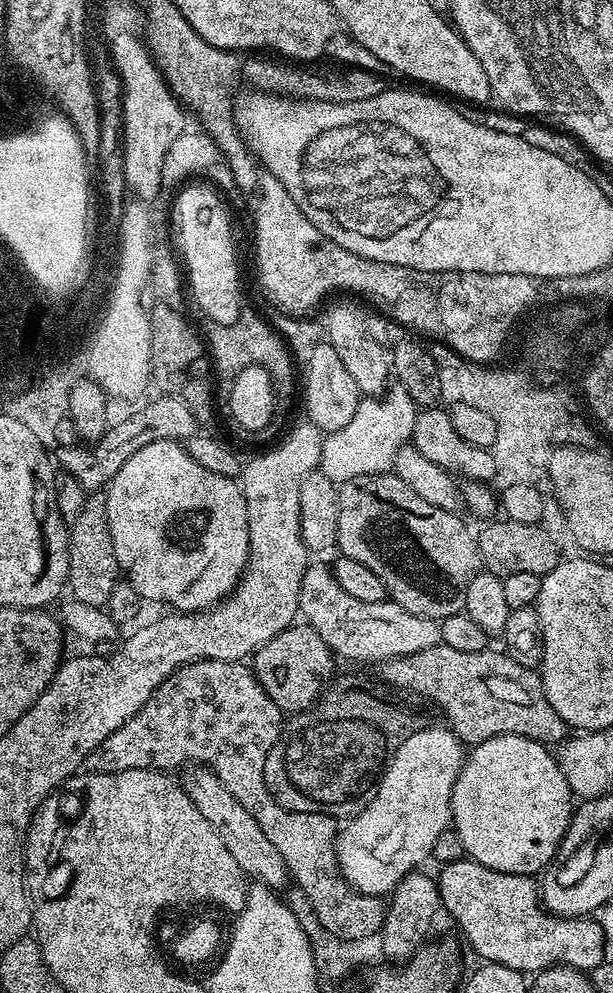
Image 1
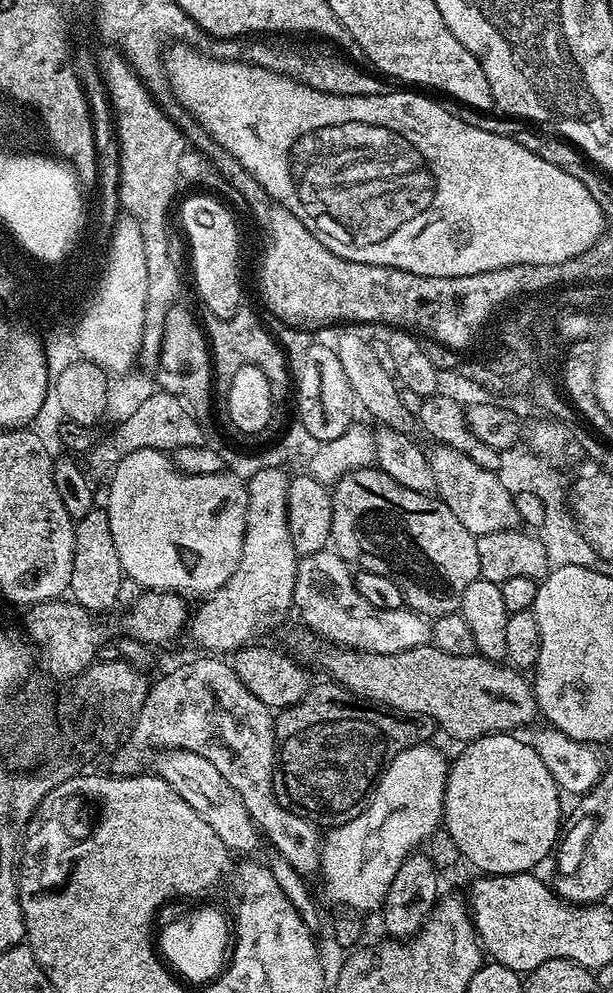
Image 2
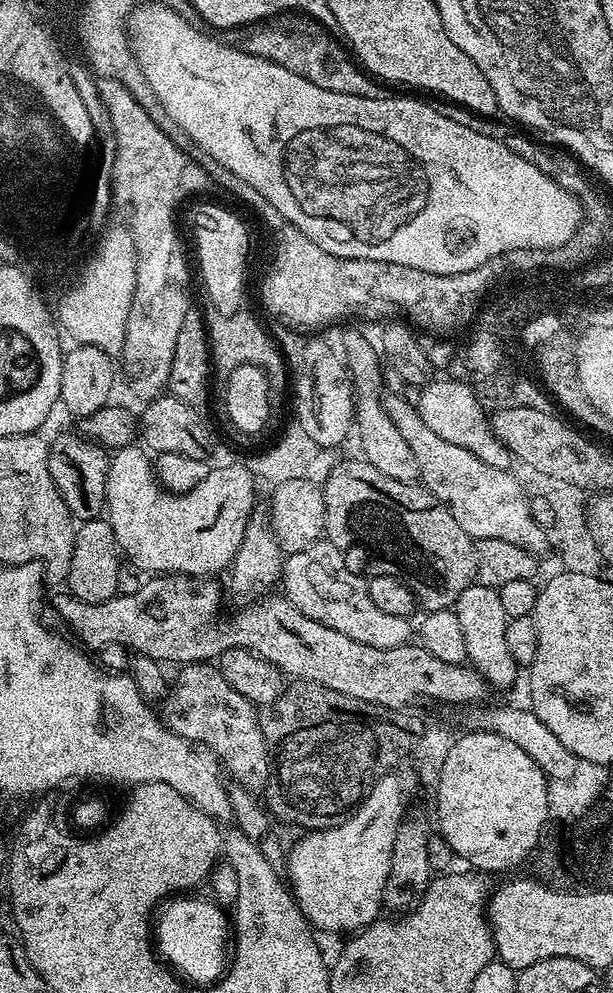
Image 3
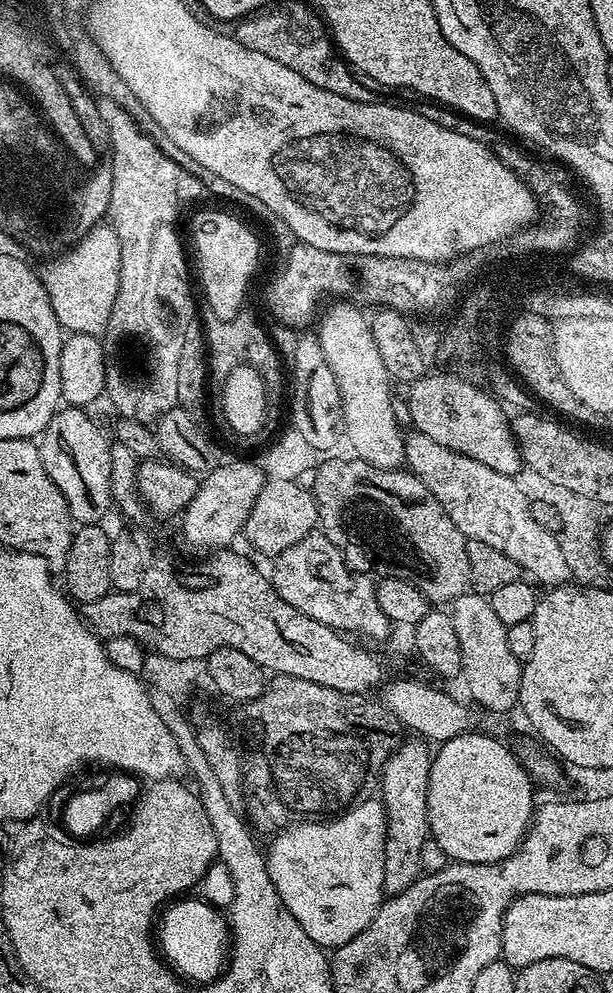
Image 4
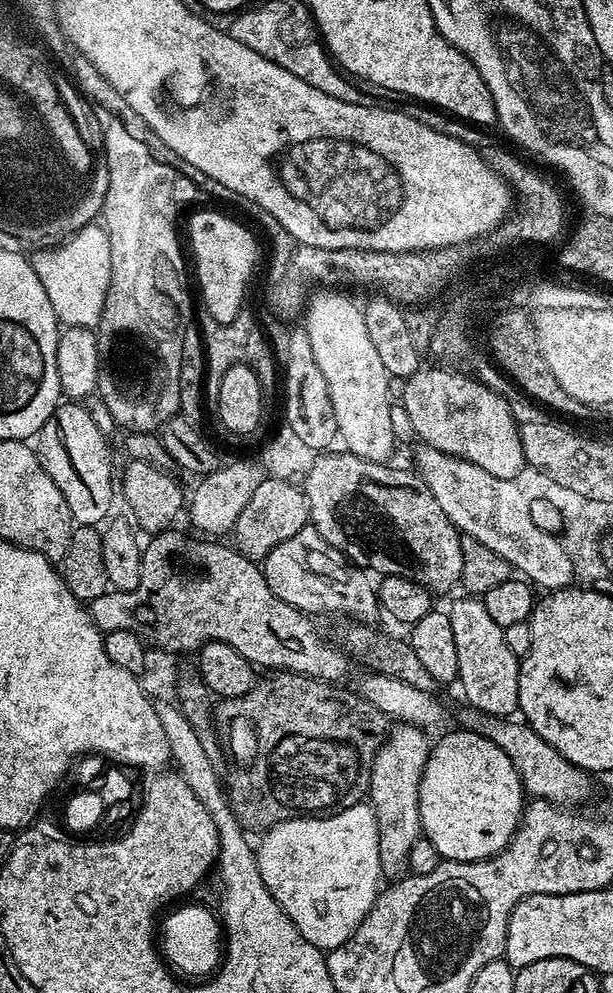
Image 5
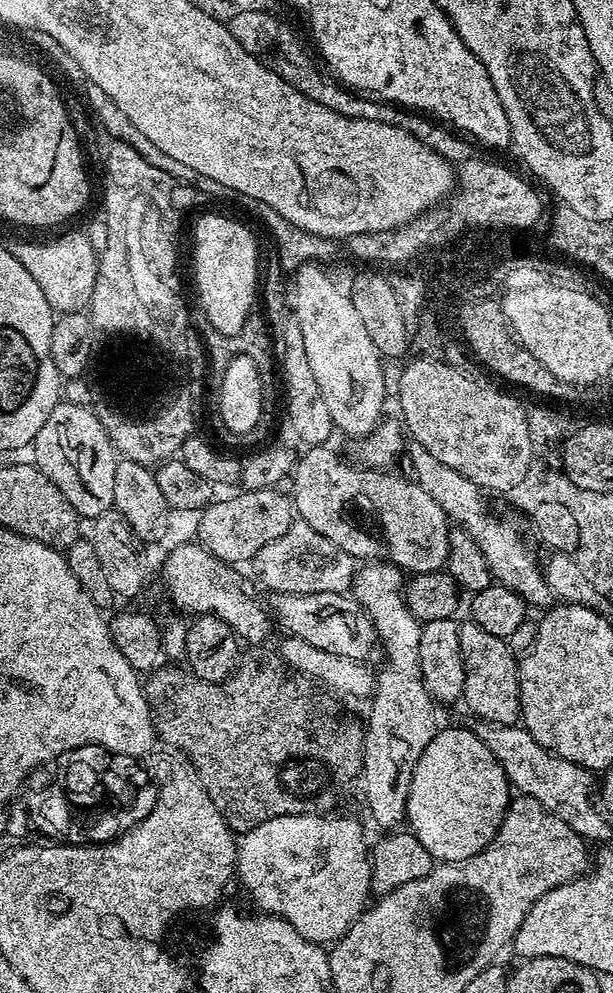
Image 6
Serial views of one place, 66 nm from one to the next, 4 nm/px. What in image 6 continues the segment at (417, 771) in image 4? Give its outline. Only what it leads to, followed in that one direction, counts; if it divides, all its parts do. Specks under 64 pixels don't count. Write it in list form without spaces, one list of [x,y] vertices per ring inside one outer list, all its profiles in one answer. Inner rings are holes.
[[[374,560],[365,563],[352,578],[351,595],[364,608],[373,620],[379,636],[379,647],[384,648],[384,665],[375,673],[374,687],[366,719],[364,733],[364,800],[368,803],[368,812],[380,830],[396,830],[406,820],[406,798],[410,794],[410,778],[414,774],[414,766],[418,766],[418,758],[422,758],[422,750],[430,746],[438,731],[436,724],[437,705],[426,690],[422,670],[418,662],[418,642],[422,624],[417,620],[406,599],[406,576],[401,569],[394,567],[387,560]]]

